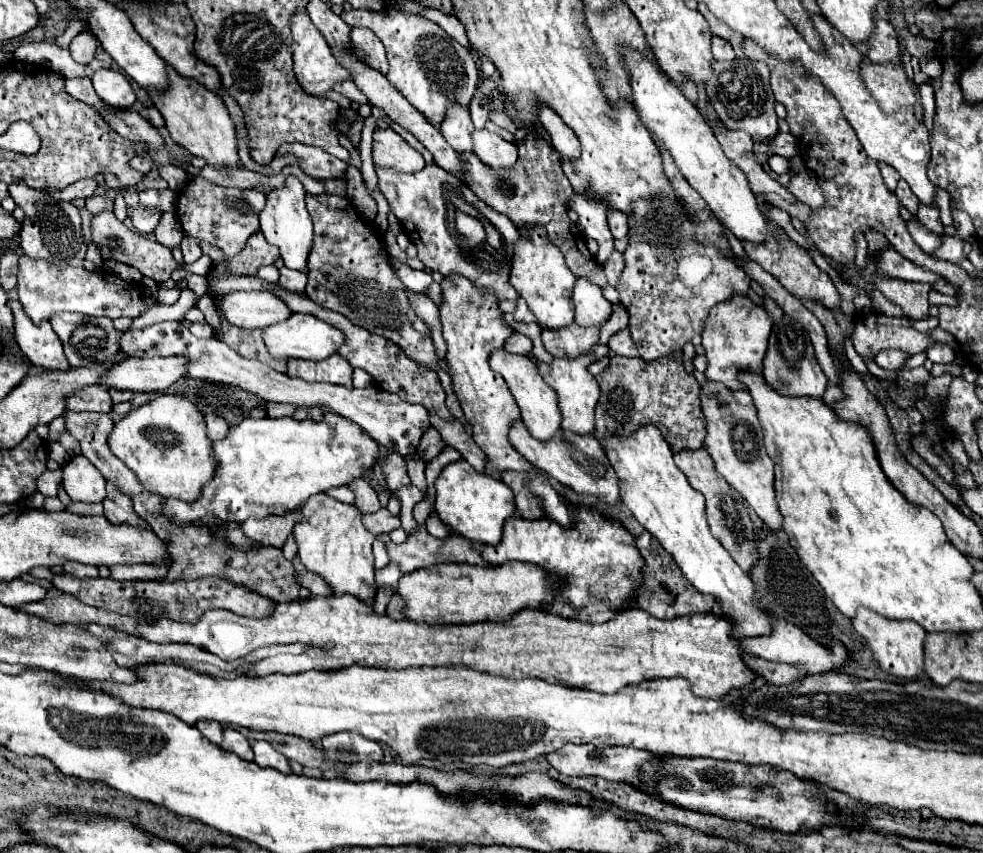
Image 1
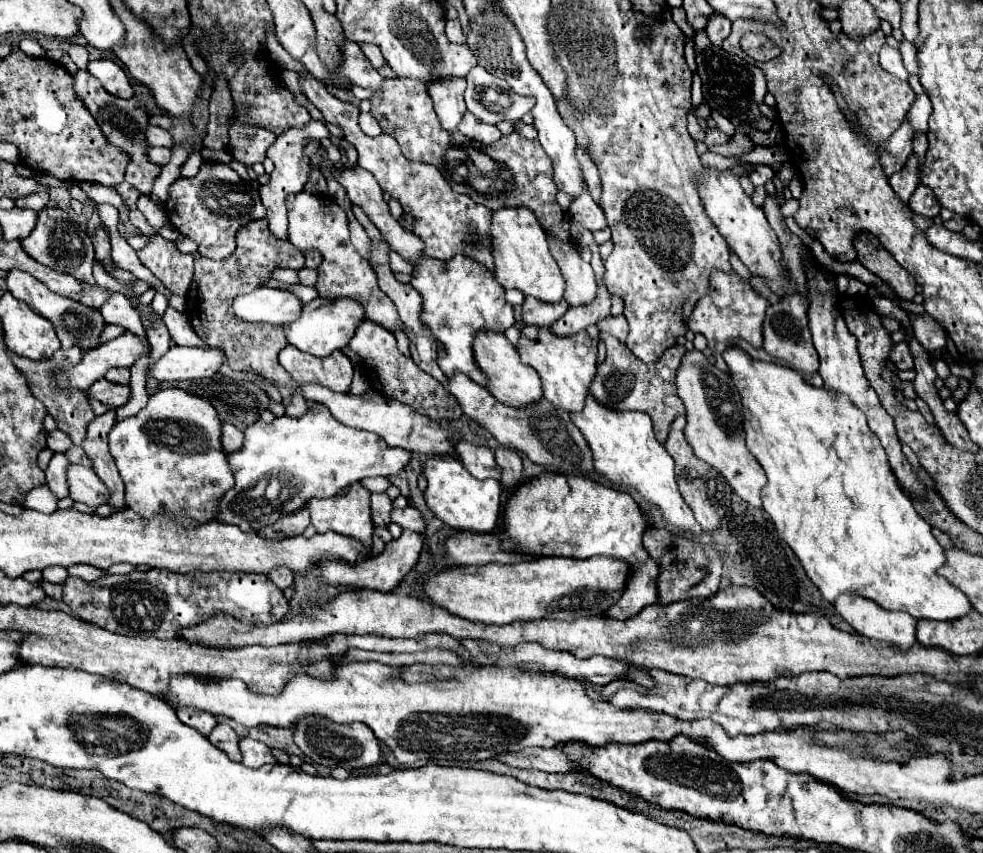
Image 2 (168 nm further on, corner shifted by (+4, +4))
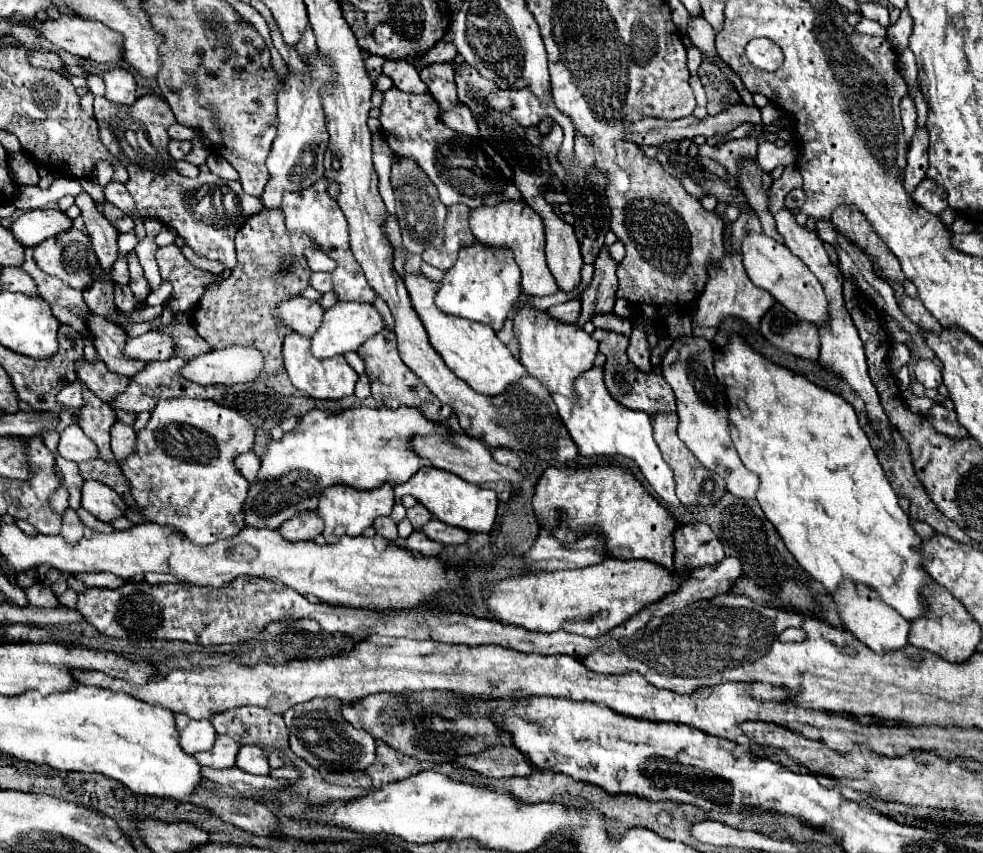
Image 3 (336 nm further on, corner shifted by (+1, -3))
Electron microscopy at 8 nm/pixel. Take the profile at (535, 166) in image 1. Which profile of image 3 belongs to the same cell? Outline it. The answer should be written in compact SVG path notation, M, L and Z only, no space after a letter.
M389 88L383 94L381 126L389 148L399 158L413 160L439 190L439 200L445 206L465 204L471 208L495 206L501 202L521 202L521 192L513 182L511 164L489 142L463 136L441 122L439 104L431 94L411 94L399 88Z

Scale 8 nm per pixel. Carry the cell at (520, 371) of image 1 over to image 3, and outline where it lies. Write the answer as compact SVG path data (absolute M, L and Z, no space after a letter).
M405 274L405 286L429 334L433 348L441 354L445 364L453 368L459 378L467 380L467 384L475 388L479 394L497 396L505 392L509 386L513 386L519 378L527 376L527 370L523 368L523 364L517 358L513 358L513 354L507 350L507 346L497 338L497 334L489 326L475 324L471 320L451 318L449 314L443 314L439 308L435 308L433 296L435 296L435 286L439 286L437 282L431 282L423 274Z

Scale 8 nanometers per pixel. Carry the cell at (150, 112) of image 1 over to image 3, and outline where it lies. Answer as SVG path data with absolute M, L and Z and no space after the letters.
M175 122L175 124L171 124L167 132L169 132L169 136L171 136L171 138L175 138L175 140L191 140L191 138L193 138L193 134L195 134L195 132L193 132L193 128L181 126L181 124L177 124L177 122Z

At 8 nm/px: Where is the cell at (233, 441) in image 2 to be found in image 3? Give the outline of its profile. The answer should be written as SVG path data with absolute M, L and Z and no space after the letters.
M245 452L245 454L239 454L235 458L235 466L239 468L239 472L251 482L251 478L257 474L259 470L259 462L257 462L257 456L255 452Z

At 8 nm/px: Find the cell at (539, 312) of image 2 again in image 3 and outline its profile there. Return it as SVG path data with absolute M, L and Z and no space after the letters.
M573 298L573 300L569 300L569 302L551 306L551 308L547 310L547 314L549 314L551 318L563 322L563 324L571 324L571 322L575 322L575 318L579 316L579 310L581 310L579 298Z

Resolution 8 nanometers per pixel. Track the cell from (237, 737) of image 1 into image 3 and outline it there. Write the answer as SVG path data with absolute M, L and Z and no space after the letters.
M217 736L215 746L207 752L195 754L195 758L199 758L199 762L209 768L233 768L237 752L239 744L231 736Z

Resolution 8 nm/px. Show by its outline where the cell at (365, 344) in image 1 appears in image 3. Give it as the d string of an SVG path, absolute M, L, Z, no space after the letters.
M381 330L379 334L371 336L357 350L357 354L365 362L365 368L367 368L365 372L371 380L371 396L375 400L383 402L387 408L393 408L393 410L397 410L399 406L417 408L431 422L449 420L449 416L453 414L453 408L445 402L439 402L439 398L435 398L431 394L431 390L427 390L427 386L423 386L423 382L419 382L419 378L411 370L407 370L407 366L403 366L403 360L401 360L399 350L397 350L397 340L395 340L395 334L391 330Z

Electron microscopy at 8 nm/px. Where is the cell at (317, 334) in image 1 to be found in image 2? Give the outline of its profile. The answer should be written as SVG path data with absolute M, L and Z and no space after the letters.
M314 299L308 305L304 305L302 315L298 321L284 325L286 339L290 345L298 347L304 353L316 355L316 357L326 357L336 349L342 349L350 343L356 327L364 321L364 307L356 303L354 299Z

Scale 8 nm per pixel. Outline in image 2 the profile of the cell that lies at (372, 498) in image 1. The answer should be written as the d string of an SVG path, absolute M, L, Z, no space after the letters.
M372 493L372 521L376 527L390 525L390 511L392 511L390 497L386 493Z

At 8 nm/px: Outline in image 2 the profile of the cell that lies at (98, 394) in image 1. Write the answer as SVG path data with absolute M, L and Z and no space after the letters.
M98 379L90 391L88 391L94 399L98 399L104 405L110 407L122 407L128 403L130 399L130 385L118 385L118 383L110 383L108 379Z

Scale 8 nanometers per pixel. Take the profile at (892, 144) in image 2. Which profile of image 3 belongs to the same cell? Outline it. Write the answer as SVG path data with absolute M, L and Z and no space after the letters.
M907 94L907 98L903 98L903 102L901 102L901 118L903 118L905 138L907 138L907 142L911 144L911 138L913 138L913 134L915 134L917 126L915 126L915 104L913 104L913 100L911 100L909 94Z

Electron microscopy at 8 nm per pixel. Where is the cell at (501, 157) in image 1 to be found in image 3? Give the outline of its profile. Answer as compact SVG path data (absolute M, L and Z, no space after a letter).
M459 104L455 106L455 110L449 110L447 114L441 114L441 120L451 126L451 130L455 132L461 132L465 136L471 136L471 138L483 138L481 132L479 132L479 124L473 116L473 112L469 110L469 106L465 104Z

